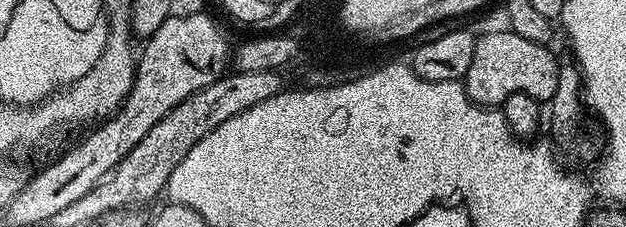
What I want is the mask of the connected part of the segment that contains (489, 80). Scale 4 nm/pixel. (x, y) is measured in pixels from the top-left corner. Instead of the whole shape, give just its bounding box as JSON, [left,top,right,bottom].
[465,28,561,107]

